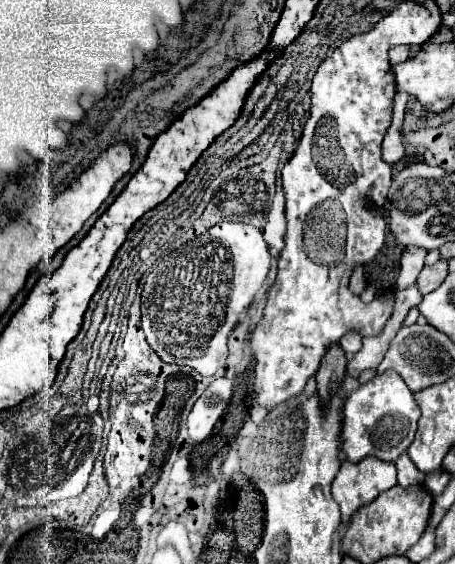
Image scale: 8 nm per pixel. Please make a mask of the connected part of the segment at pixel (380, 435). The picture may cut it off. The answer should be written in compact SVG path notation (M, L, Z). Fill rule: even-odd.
M385 371L365 385L359 385L355 393L343 405L343 427L341 427L341 455L349 461L359 463L361 459L375 455L381 461L395 461L409 449L417 431L419 405L395 371Z

